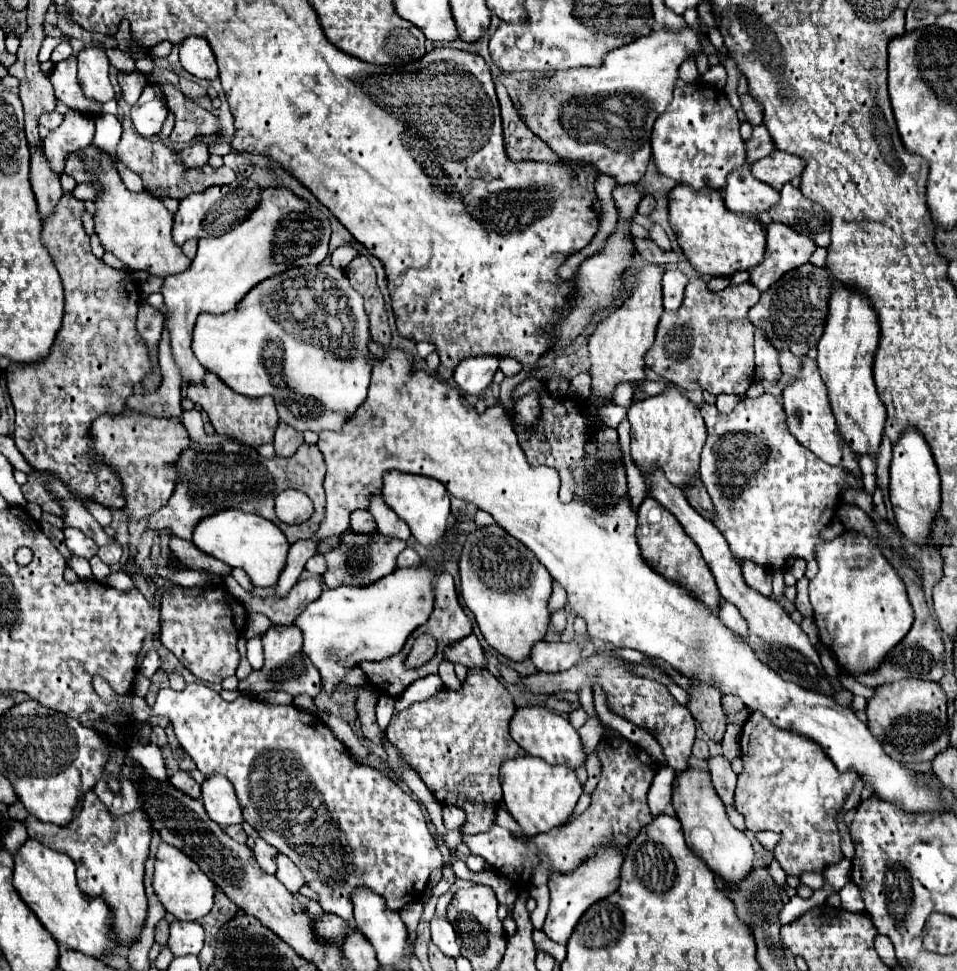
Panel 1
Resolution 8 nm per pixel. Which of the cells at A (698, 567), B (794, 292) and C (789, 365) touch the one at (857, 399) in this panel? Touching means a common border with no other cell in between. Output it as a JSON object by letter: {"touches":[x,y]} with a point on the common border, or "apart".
{"A":"apart","B":{"touches":[827,312]},"C":"apart"}

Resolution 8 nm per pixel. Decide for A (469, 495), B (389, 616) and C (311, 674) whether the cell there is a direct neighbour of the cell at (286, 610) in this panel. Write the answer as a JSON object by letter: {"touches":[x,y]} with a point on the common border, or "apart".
{"A":{"touches":[288,591]},"B":{"touches":[308,604]},"C":{"touches":[283,625]}}

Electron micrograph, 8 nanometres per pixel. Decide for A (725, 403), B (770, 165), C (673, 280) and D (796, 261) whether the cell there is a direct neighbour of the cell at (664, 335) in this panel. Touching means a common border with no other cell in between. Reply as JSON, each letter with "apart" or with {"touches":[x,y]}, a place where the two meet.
{"A":{"touches":[729,393]},"B":"apart","C":{"touches":[682,299]},"D":{"touches":[755,286]}}

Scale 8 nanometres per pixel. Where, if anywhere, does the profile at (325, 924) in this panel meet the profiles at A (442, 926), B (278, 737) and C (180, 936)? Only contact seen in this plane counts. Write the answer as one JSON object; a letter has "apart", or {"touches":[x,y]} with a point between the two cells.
{"A":"apart","B":{"touches":[339,916]},"C":"apart"}

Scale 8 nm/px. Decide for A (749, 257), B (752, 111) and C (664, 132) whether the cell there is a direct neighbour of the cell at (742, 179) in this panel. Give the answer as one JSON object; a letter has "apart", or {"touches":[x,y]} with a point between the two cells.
{"A":{"touches":[732,211]},"B":"apart","C":{"touches":[730,173]}}

